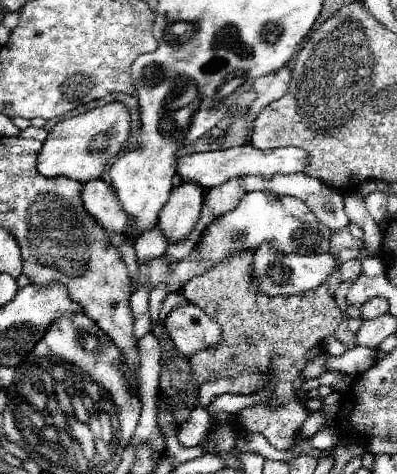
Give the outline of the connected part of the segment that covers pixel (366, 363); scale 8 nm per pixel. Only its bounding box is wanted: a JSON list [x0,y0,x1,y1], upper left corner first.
[325,346,377,374]

